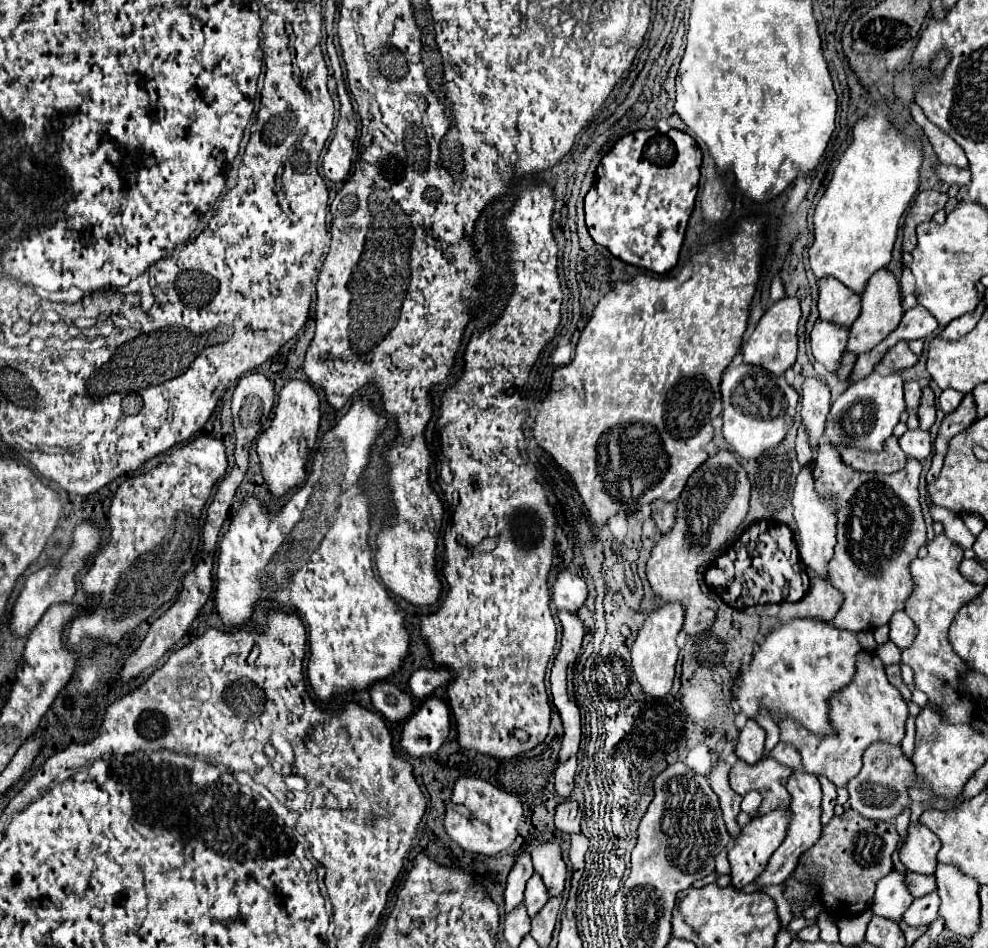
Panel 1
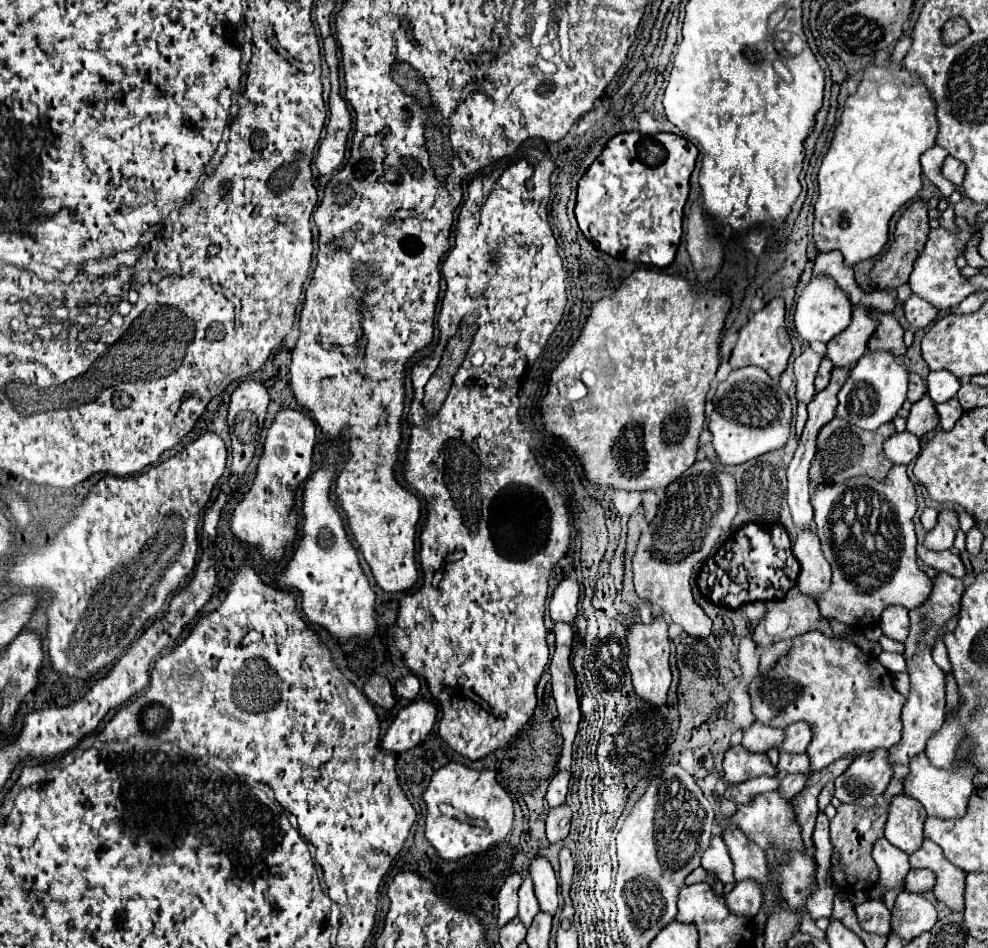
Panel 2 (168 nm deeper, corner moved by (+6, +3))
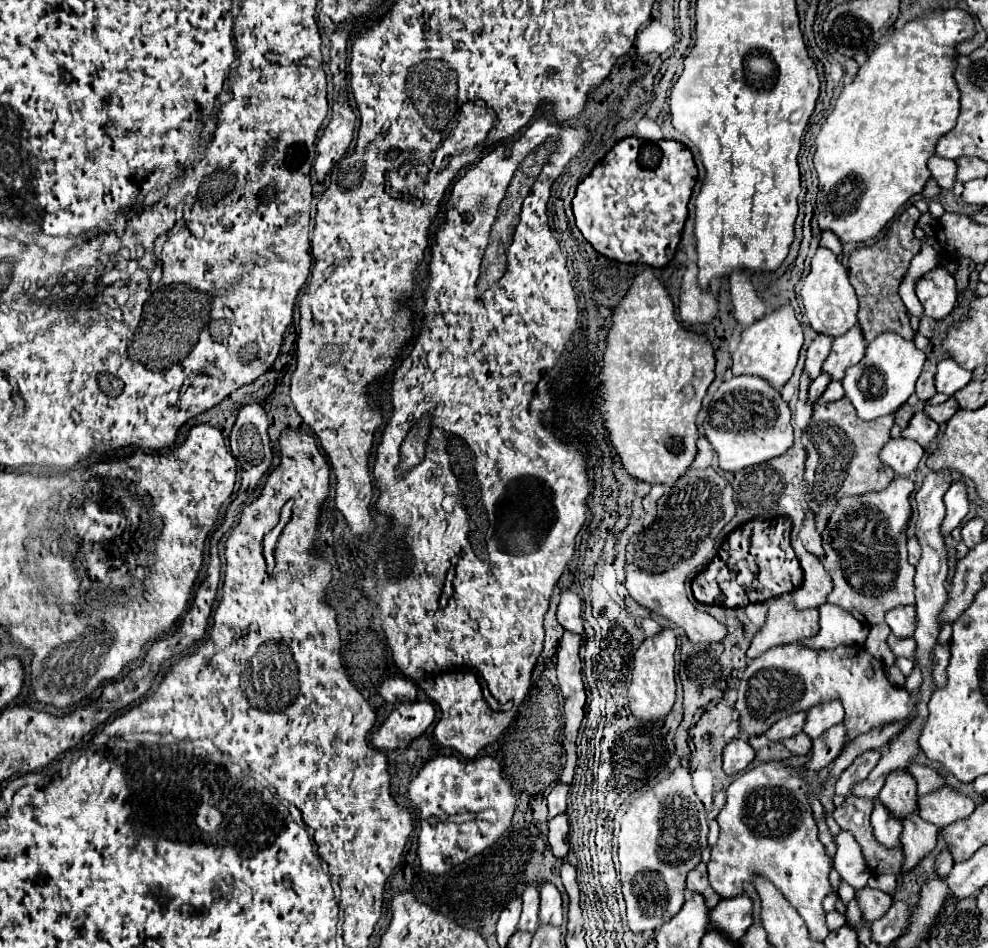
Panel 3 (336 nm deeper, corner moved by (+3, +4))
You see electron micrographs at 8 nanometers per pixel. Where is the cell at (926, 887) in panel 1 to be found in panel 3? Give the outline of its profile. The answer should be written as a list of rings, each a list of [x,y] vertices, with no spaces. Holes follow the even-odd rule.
[[[944,848],[944,850],[936,856],[936,862],[934,862],[934,872],[936,872],[938,876],[948,876],[952,866],[954,866],[954,860],[952,860],[950,852]]]

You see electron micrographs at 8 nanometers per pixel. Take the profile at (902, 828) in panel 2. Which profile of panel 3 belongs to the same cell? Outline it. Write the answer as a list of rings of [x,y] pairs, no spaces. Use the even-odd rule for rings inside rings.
[[[902,768],[902,772],[890,772],[890,776],[886,776],[886,782],[880,790],[878,800],[900,820],[902,816],[908,816],[910,812],[918,810],[916,808],[918,794],[916,794],[914,776],[910,776],[906,768]]]

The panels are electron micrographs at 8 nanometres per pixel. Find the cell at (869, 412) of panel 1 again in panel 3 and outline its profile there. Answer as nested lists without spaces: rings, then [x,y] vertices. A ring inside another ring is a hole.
[[[890,330],[878,334],[878,338],[868,344],[860,364],[850,366],[842,380],[846,396],[858,410],[858,416],[862,420],[874,420],[896,412],[914,394],[914,386],[924,362],[926,354],[914,346],[914,340],[904,340]]]

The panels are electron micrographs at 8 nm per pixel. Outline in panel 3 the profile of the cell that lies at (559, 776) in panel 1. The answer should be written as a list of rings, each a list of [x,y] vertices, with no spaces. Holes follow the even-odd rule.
[[[558,784],[550,796],[548,796],[548,818],[554,818],[562,812],[566,812],[566,796],[568,796],[568,786]]]

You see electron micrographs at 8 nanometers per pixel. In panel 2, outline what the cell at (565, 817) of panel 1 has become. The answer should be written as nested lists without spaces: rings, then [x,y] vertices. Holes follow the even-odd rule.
[[[561,805],[549,811],[547,815],[547,839],[551,843],[563,841],[569,835],[569,819],[571,819],[571,809],[569,805]]]

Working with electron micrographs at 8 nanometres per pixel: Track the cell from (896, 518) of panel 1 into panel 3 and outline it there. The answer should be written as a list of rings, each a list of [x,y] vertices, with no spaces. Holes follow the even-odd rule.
[[[894,478],[882,492],[872,492],[864,496],[846,496],[838,502],[830,522],[822,532],[822,546],[826,552],[824,566],[832,576],[834,590],[828,596],[830,604],[840,606],[850,612],[854,618],[874,626],[882,624],[888,610],[902,604],[914,604],[914,566],[908,564],[906,552],[906,524],[910,518],[910,502],[908,496],[914,490],[910,478]]]

